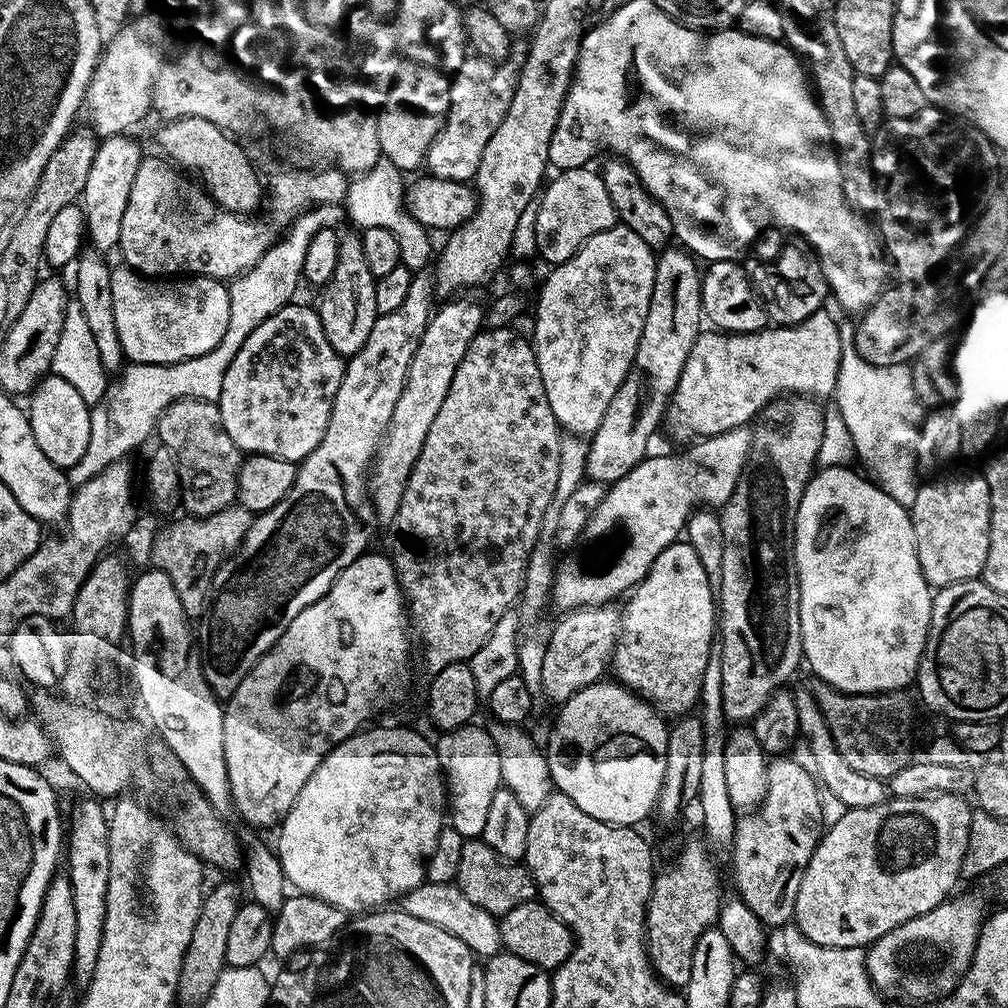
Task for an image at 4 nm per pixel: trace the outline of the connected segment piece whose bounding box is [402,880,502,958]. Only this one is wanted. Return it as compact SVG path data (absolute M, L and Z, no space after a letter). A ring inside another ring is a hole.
M425 880L418 887L406 892L403 900L402 910L404 912L421 919L422 922L439 926L442 930L446 930L446 934L454 934L454 938L466 942L466 946L477 957L497 956L502 951L499 919L490 915L486 910L482 910L482 906L474 906L474 902L470 902L470 898L462 894L462 890L456 883L430 883Z

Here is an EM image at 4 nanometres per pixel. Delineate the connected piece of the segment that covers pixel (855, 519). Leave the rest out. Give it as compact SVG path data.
M851 467L820 468L809 480L802 494L802 502L796 515L796 543L792 552L796 555L796 577L800 583L800 633L804 647L803 659L812 667L815 679L821 684L837 688L839 692L850 694L874 694L875 692L900 692L907 684L911 685L916 679L920 668L920 656L924 653L930 614L932 613L933 589L922 574L922 566L918 562L918 550L914 542L914 526L909 509L902 507L890 494L872 483L867 475L859 471L851 472Z

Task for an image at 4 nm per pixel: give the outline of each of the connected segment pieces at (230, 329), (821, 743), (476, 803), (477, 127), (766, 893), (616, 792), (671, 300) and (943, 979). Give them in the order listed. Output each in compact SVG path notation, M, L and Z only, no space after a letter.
M324 203L313 205L305 212L301 212L287 225L287 232L268 248L266 254L248 271L235 279L229 281L228 294L230 296L229 321L227 322L226 332L222 336L222 341L214 346L214 350L208 351L204 355L196 355L193 359L184 359L182 362L172 364L152 364L127 363L123 370L109 383L107 390L104 392L102 399L96 405L91 407L90 430L91 434L87 443L87 448L82 458L77 464L67 469L68 484L73 488L80 487L96 477L118 460L125 459L128 452L140 447L150 436L155 433L156 424L160 420L161 414L170 407L174 401L178 400L200 400L217 403L222 392L222 381L225 377L226 370L229 369L230 362L234 360L235 354L242 348L242 343L246 338L259 326L263 321L280 308L293 301L293 296L300 287L305 266L306 249L310 244L310 239L318 230L322 229L339 229L342 222L347 221L347 213L343 203Z
M804 689L794 694L795 706L798 710L798 722L800 736L805 739L810 746L810 752L814 757L815 775L823 789L842 802L845 809L858 808L866 809L867 806L880 805L888 798L887 785L873 776L859 774L850 770L842 756L838 754L834 746L834 738L830 735L829 726L822 716L821 708L817 705L811 691Z
M465 726L455 728L453 732L443 733L436 744L436 753L440 759L440 771L444 773L446 785L446 812L450 817L450 827L458 830L466 838L480 838L484 835L486 814L490 810L490 802L494 794L502 787L500 779L500 755L494 746L491 731L485 728L472 728Z
M475 54L465 55L462 66L450 80L448 115L444 117L444 126L434 138L426 157L426 168L431 175L461 182L475 177L486 142L494 138L494 130L498 130L502 118L506 118L506 110L510 110L517 75L515 63L496 63Z
M780 754L768 760L764 799L751 814L737 819L730 853L740 879L738 896L766 926L783 926L794 917L802 874L822 835L821 795L813 773L798 766L796 760Z
M597 682L588 685L578 690L568 701L559 705L560 713L556 716L556 725L553 726L552 733L548 736L548 748L546 747L548 777L552 780L555 791L566 794L566 798L570 798L570 802L574 802L574 806L578 806L578 810L586 810L586 814L590 814L590 818L598 818L607 824L636 826L639 825L639 820L646 819L648 815L651 817L654 812L658 790L662 786L662 774L666 770L666 742L668 741L669 725L664 724L665 717L657 709L641 696L636 695L632 689L625 688L619 682L604 683Z
M669 246L657 255L654 294L650 294L650 306L646 310L646 322L642 326L642 338L638 338L634 362L622 386L618 386L618 394L610 398L610 406L606 406L606 414L602 414L602 420L598 422L598 430L593 432L587 441L585 477L591 483L611 486L626 474L630 474L630 470L634 470L634 466L638 466L649 455L648 443L651 442L652 435L655 434L656 427L660 424L660 418L663 414L665 417L666 409L672 398L672 391L675 390L676 383L680 380L686 358L702 331L701 279L702 268L697 257L683 247Z
M960 896L949 898L934 910L922 914L918 918L910 918L902 922L894 930L882 934L876 943L867 949L867 967L872 985L885 997L905 996L908 1000L932 1000L943 998L948 993L953 992L956 983L960 981L968 964L972 961L972 955L976 949L980 926L986 919L984 904L980 900L975 900L972 896Z

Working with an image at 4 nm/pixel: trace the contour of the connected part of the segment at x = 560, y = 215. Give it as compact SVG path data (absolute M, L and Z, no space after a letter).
M585 166L583 168L566 168L555 173L556 177L549 179L547 183L543 185L542 191L538 196L538 218L536 219L536 256L539 259L544 259L548 266L555 266L566 262L571 258L575 252L582 247L590 238L594 238L594 234L602 234L602 230L610 230L616 223L616 211L614 210L614 202L610 202L610 190L606 190L606 182L602 182L599 171L592 166Z

